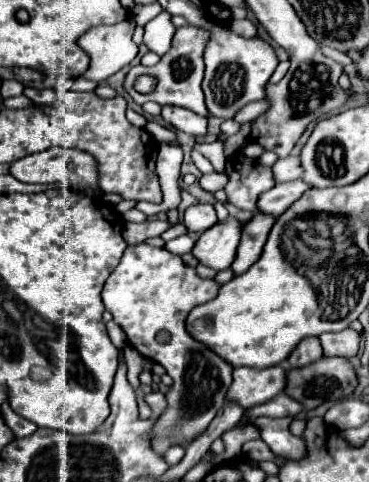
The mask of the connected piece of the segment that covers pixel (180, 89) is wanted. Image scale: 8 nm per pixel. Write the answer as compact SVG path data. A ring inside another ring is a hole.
M181 27L177 29L175 37L173 37L173 45L171 49L161 57L161 61L155 67L143 67L137 65L129 71L129 75L125 77L125 89L127 93L135 99L135 103L143 105L145 101L155 101L159 105L179 105L191 111L197 111L201 115L207 115L207 107L205 107L205 99L203 99L203 91L201 91L201 81L203 81L203 71L205 71L205 63L203 63L203 51L205 45L209 41L209 31L201 29L201 27ZM139 75L153 75L157 79L157 85L151 93L147 95L139 95L133 89L133 83Z

